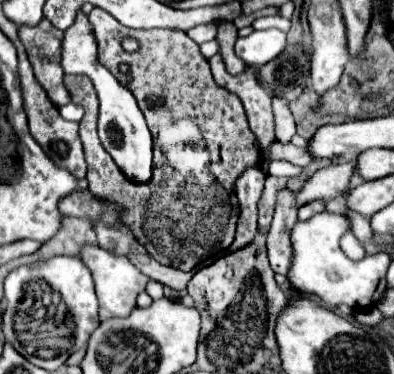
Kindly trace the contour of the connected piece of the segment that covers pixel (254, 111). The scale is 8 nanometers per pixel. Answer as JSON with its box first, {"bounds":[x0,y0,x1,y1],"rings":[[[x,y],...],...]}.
{"bounds":[211,54,275,150],"rings":[[[215,54],[211,60],[211,70],[215,76],[215,82],[229,92],[235,92],[247,112],[249,128],[257,138],[259,150],[267,148],[269,144],[275,142],[275,132],[273,132],[273,110],[271,110],[271,96],[267,90],[259,84],[255,78],[255,66],[247,66],[245,72],[231,76],[225,70],[225,62],[221,54]]]}

